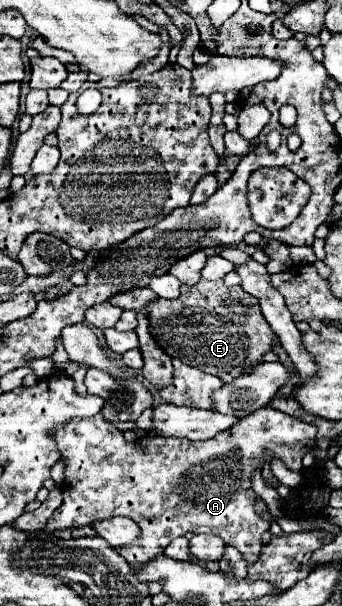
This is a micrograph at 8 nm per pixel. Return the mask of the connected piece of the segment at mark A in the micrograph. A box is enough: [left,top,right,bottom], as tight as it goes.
[44,407,316,565]

